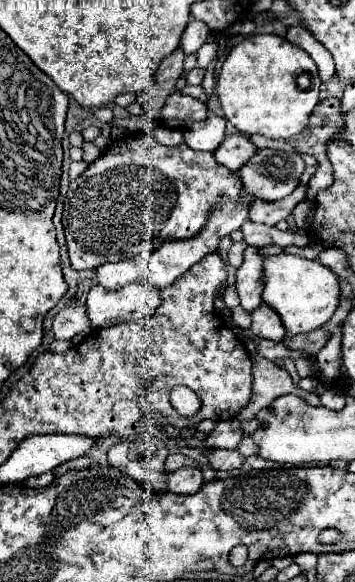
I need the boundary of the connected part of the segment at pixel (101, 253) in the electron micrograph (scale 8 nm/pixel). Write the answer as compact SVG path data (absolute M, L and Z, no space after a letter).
M138 134L128 140L112 142L76 180L70 180L64 198L62 224L74 270L94 270L106 262L154 252L164 242L192 238L202 230L212 206L220 194L240 194L240 180L232 170L220 166L212 152L196 152L184 142L178 146L162 146L150 134Z

